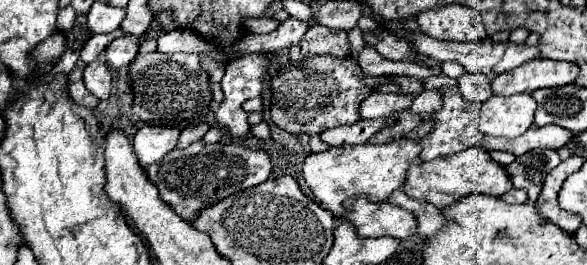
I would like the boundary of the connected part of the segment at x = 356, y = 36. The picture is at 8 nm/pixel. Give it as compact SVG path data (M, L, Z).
M354 28L352 32L348 32L348 38L350 38L350 44L352 44L352 60L356 60L358 56L360 56L360 52L362 52L362 48L366 46L366 42L364 42L364 36L362 36L362 32L360 32L360 28Z

